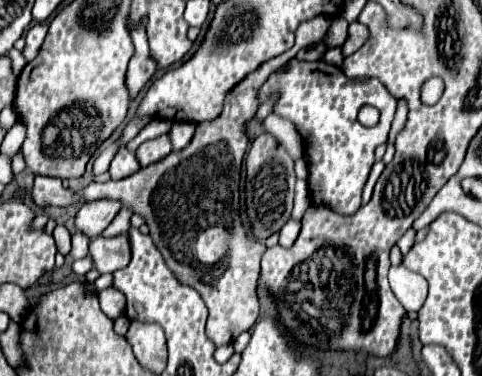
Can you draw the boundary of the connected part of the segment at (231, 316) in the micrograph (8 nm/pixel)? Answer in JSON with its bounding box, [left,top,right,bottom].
[32,17,330,345]

